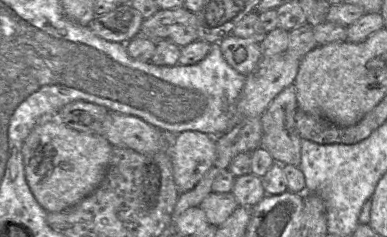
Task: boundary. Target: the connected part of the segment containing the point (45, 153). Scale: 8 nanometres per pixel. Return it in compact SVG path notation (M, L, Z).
M56 119L39 122L22 147L25 177L37 202L48 212L64 212L91 194L103 181L109 165L112 146L99 134L83 133L66 127Z

